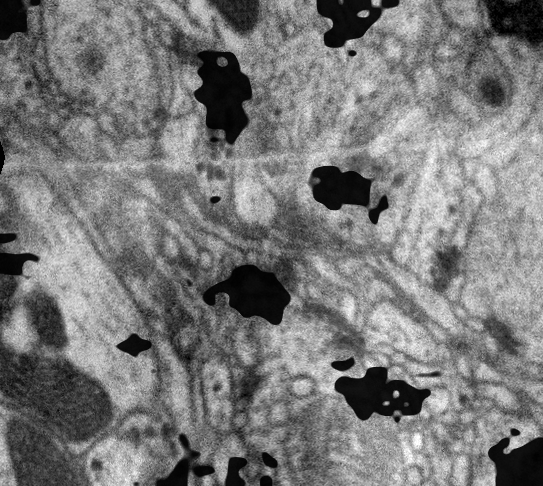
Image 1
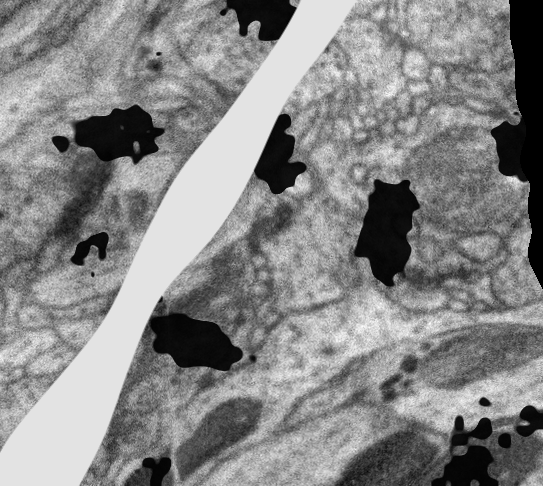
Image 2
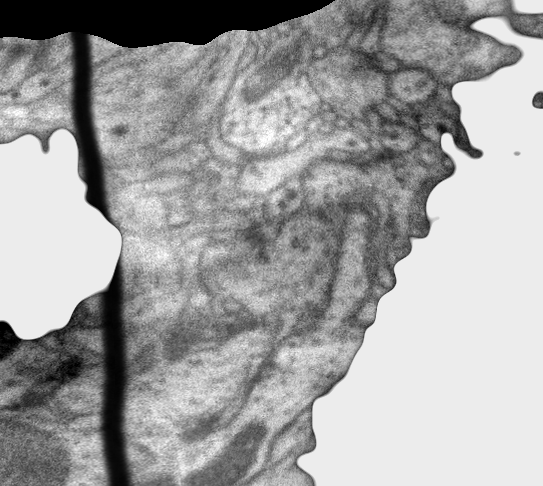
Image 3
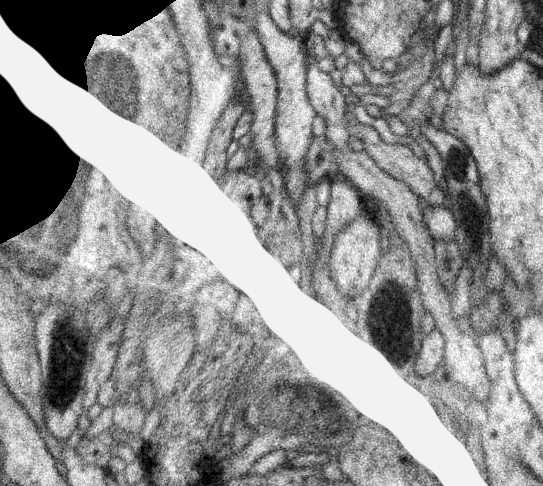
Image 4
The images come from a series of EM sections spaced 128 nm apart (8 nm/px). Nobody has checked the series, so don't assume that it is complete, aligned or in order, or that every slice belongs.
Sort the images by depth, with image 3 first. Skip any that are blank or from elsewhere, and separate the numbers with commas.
3, 2, 1, 4

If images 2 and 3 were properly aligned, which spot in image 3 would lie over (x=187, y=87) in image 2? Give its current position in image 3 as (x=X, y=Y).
(x=213, y=164)

